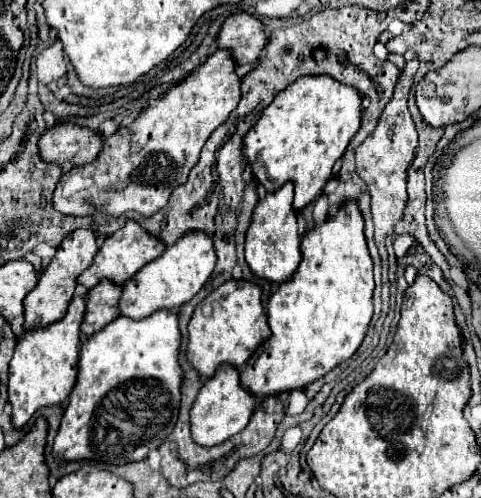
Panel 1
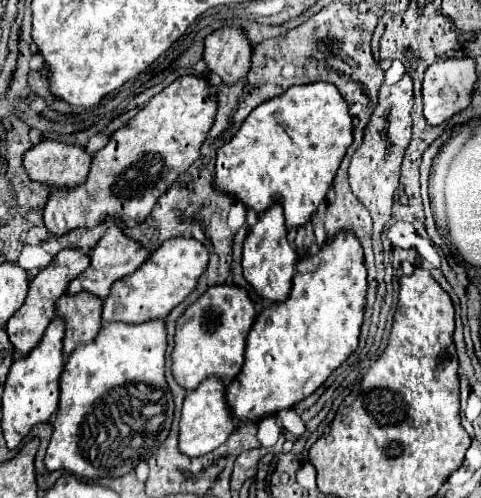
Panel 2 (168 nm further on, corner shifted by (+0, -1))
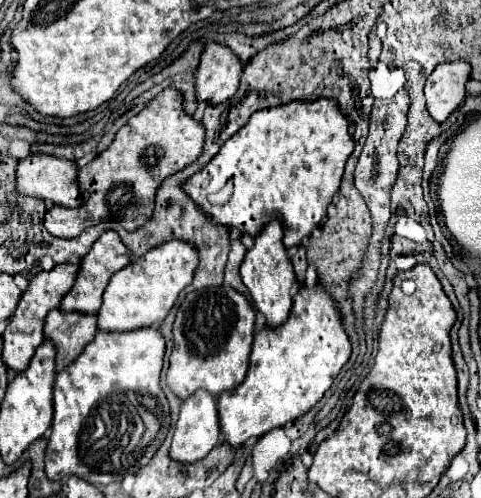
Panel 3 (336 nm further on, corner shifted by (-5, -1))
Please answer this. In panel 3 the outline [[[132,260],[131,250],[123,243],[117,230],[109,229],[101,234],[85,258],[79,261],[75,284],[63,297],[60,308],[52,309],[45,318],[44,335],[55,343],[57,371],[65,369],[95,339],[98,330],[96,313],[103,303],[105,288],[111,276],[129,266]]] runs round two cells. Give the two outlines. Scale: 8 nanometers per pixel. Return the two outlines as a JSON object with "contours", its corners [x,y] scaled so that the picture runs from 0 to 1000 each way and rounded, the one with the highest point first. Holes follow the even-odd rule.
{"contours":[[[[227,460],[212,468],[206,480],[193,488],[177,518],[164,524],[160,560],[148,582],[129,600],[125,612],[129,624],[200,631],[214,608],[214,590],[231,554],[268,534],[274,522],[272,502],[256,488],[243,462]]],[[[127,618],[102,624],[94,639],[91,673],[114,689],[116,743],[135,741],[156,723],[202,671],[200,631],[135,627]]]]}

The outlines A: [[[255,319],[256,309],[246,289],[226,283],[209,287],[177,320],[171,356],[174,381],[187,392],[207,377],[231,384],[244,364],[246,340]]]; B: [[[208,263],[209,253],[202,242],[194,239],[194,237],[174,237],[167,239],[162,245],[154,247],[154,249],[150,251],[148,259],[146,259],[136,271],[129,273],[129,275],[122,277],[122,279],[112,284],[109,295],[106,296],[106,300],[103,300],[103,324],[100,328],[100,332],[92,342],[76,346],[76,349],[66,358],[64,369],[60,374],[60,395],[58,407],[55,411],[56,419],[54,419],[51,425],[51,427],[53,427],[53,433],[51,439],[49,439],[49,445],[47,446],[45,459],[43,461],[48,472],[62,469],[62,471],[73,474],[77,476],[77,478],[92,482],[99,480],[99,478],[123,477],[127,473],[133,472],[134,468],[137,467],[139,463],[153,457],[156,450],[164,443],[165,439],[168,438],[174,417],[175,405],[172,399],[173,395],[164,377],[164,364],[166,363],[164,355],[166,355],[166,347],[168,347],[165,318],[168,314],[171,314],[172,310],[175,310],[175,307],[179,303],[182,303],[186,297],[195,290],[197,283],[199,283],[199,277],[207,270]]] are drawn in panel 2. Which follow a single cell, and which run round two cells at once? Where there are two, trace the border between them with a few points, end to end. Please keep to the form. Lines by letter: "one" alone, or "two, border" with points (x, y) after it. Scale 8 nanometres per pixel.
A: one
B: two, border (164, 320), (152, 319), (139, 323), (112, 321), (103, 324)

